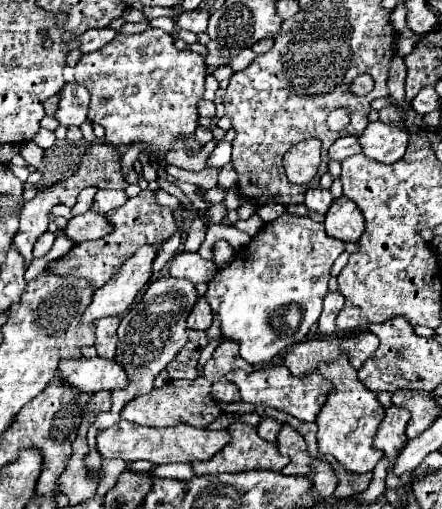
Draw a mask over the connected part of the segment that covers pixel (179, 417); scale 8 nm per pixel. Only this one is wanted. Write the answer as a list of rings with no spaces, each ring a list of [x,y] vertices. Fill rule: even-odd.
[[[199,377],[197,381],[189,379],[171,379],[159,389],[151,389],[151,393],[137,397],[131,401],[131,405],[123,407],[123,419],[147,425],[147,427],[173,427],[173,425],[193,425],[199,429],[207,429],[211,421],[215,421],[221,415],[221,409],[211,399],[211,383],[205,377]]]

